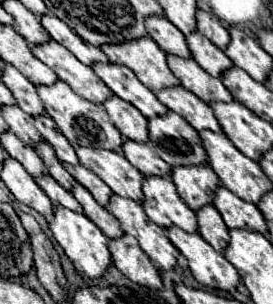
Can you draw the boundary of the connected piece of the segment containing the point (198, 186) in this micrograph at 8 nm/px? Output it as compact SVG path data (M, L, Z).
M208 164L202 166L176 166L170 174L180 198L192 208L198 210L212 202L214 190L218 188L218 176Z

